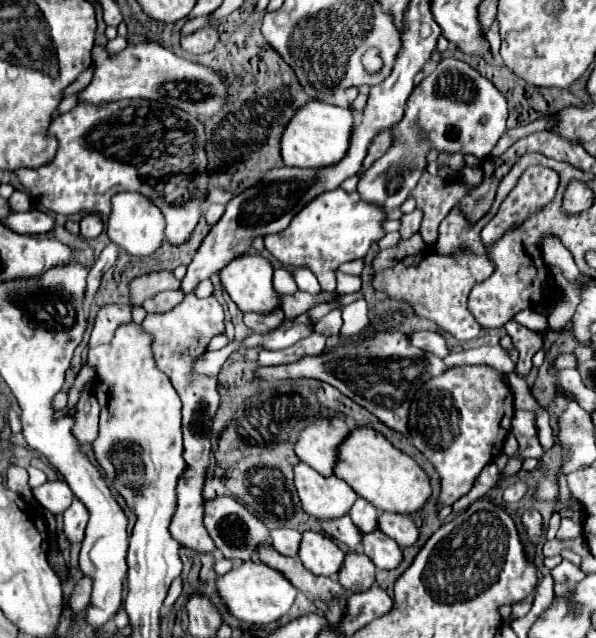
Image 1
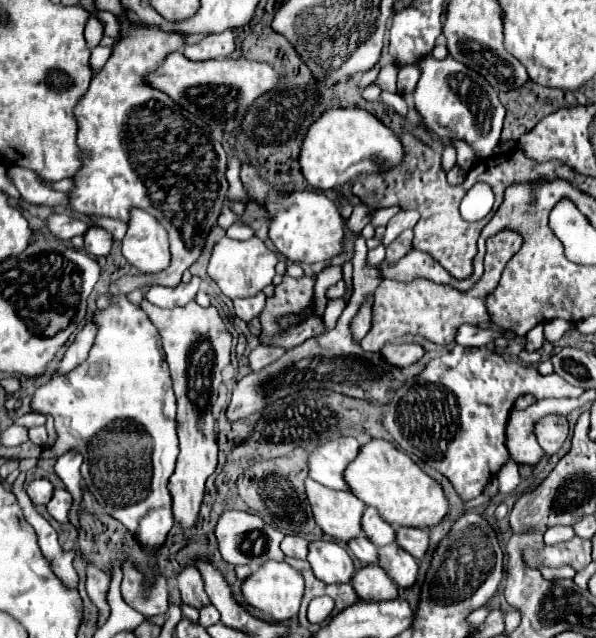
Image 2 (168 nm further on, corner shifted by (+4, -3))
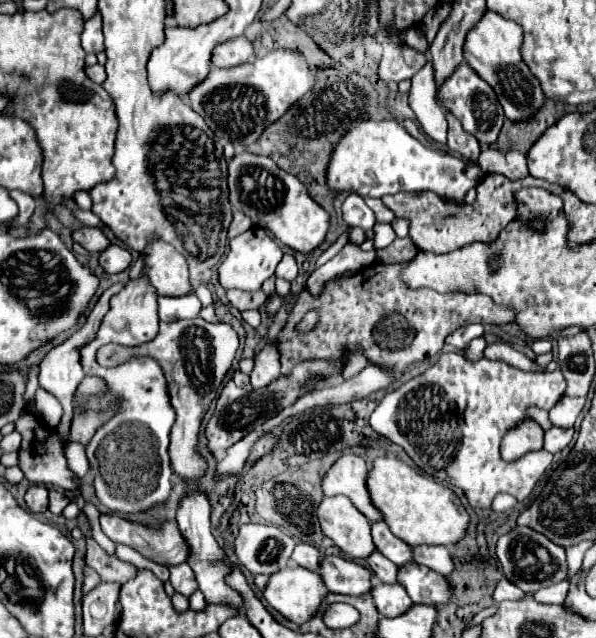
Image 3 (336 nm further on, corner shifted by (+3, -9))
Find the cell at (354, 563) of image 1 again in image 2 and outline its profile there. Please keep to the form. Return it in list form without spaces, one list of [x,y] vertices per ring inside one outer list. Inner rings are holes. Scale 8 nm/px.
[[[368,564],[362,570],[358,570],[352,578],[352,584],[358,596],[366,602],[382,602],[398,598],[398,588],[394,580],[378,564]]]

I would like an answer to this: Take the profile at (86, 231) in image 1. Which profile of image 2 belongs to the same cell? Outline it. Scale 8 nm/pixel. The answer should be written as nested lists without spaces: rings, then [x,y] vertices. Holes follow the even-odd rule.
[[[90,228],[84,236],[84,250],[90,256],[108,256],[112,250],[112,236],[106,230]]]

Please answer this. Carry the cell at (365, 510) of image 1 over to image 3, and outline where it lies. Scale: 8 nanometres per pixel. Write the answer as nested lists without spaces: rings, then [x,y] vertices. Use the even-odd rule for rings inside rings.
[[[377,520],[371,524],[371,536],[373,536],[375,548],[397,566],[411,562],[411,548],[397,536],[393,536],[383,520]]]

